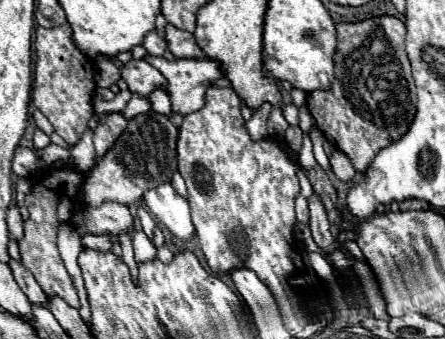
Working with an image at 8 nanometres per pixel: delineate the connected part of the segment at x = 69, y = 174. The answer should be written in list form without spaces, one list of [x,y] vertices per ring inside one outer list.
[[[54,168],[54,170],[48,170],[44,176],[40,176],[34,182],[32,192],[26,194],[26,206],[30,210],[30,218],[24,222],[24,238],[18,242],[22,264],[34,274],[36,282],[46,292],[46,296],[48,298],[60,296],[74,308],[78,308],[80,302],[78,302],[78,294],[72,284],[72,278],[66,272],[64,262],[58,254],[56,232],[58,232],[60,224],[70,222],[70,212],[74,210],[78,186],[84,184],[84,180],[86,180],[86,174],[78,172],[74,168]]]

